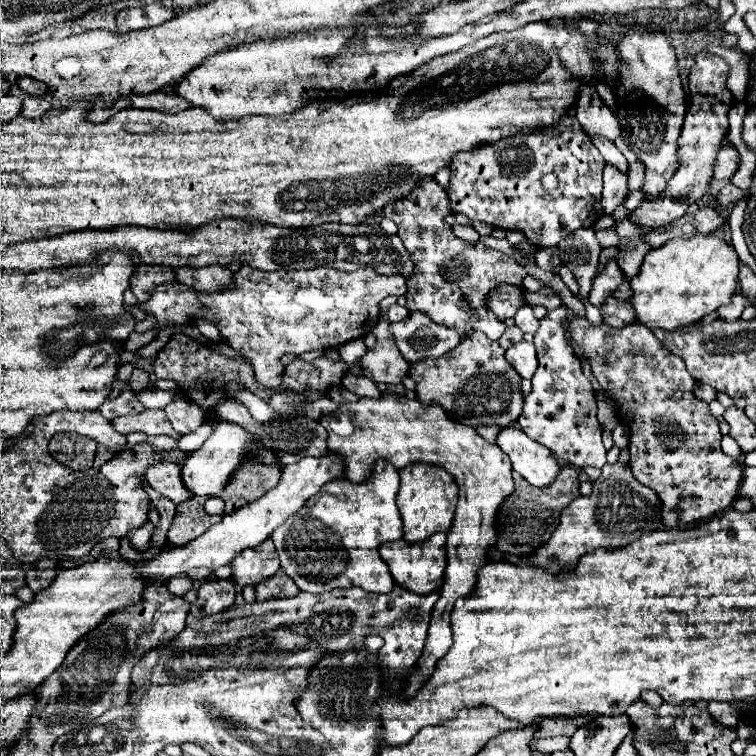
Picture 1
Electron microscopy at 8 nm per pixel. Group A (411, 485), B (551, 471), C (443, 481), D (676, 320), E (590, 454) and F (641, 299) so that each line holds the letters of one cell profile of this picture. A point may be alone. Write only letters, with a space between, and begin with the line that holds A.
A C
B
D F
E

